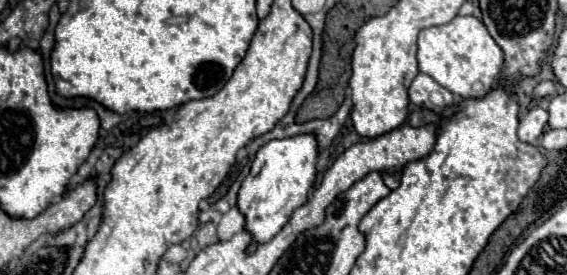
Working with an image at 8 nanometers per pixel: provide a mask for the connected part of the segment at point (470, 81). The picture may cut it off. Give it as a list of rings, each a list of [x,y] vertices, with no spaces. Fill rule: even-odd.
[[[454,17],[446,25],[426,27],[418,35],[418,69],[462,99],[484,97],[498,79],[502,49],[476,17]]]

